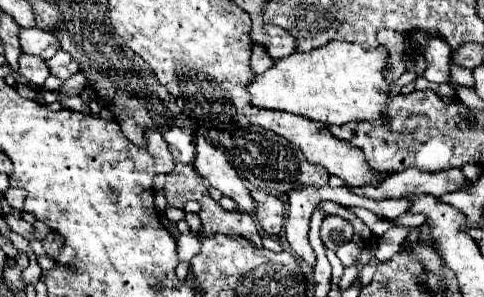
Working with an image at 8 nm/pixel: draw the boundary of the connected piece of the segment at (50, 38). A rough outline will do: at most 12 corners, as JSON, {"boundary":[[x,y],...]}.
{"boundary":[[20,28],[26,54],[44,60],[60,50],[52,30]]}

